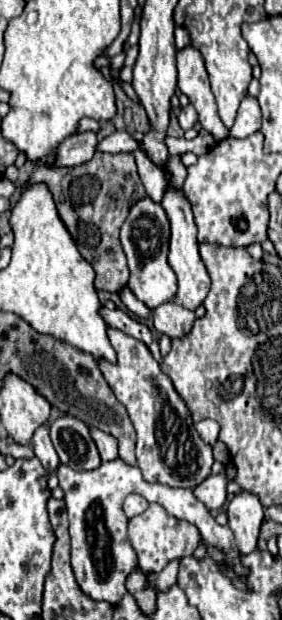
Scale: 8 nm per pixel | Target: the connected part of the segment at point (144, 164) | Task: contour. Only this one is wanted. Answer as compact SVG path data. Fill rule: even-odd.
M135 150L133 156L135 156L135 160L137 160L137 170L139 170L139 176L141 176L141 182L143 182L145 190L147 190L147 194L149 194L153 200L161 202L161 196L163 196L163 192L165 192L165 188L167 188L167 182L165 182L165 176L163 176L161 168L157 168L157 166L147 158L147 154L145 154L143 150Z

